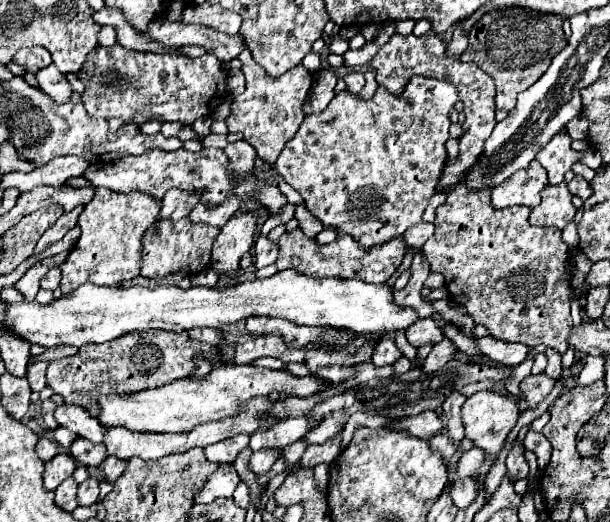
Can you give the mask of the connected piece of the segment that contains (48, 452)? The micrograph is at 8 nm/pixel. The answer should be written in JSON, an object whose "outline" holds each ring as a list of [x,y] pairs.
{"outline":[[[46,437],[38,441],[36,449],[38,449],[38,453],[40,453],[40,459],[42,459],[42,461],[50,461],[54,455],[58,455],[58,445],[56,445],[54,441],[46,439]]]}

